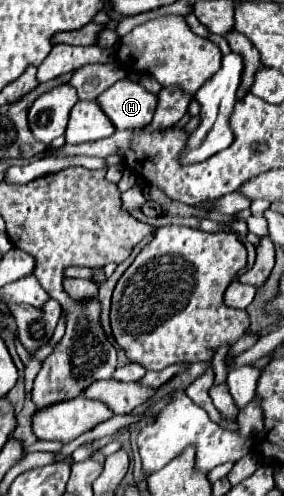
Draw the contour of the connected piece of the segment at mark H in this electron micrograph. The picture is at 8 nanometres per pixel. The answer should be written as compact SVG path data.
M123 78L99 94L97 104L117 130L143 128L153 118L157 96L147 92L141 84Z

